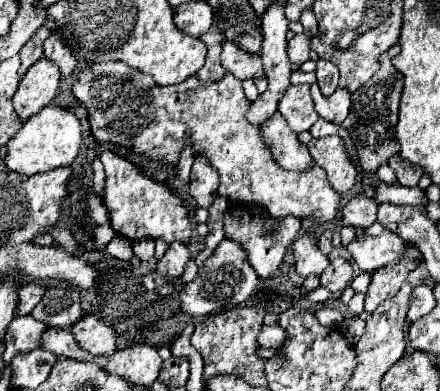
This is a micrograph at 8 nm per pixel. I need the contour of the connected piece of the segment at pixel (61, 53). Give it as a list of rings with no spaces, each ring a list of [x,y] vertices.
[[[52,33],[44,41],[44,55],[60,67],[62,77],[72,75],[72,71],[74,71],[74,67],[78,63],[76,57],[74,57],[74,53],[72,53],[72,49],[62,41],[62,37],[58,33]]]

